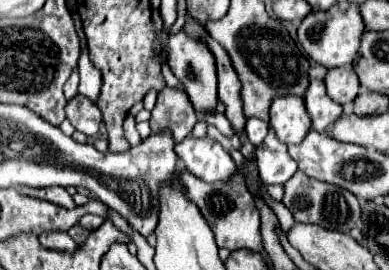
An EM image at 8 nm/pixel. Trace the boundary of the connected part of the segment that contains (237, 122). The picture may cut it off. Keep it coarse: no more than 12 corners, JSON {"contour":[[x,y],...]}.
{"contour":[[188,21],[196,37],[204,37],[218,67],[218,99],[234,133],[244,131],[240,79],[220,43],[204,27]]}

